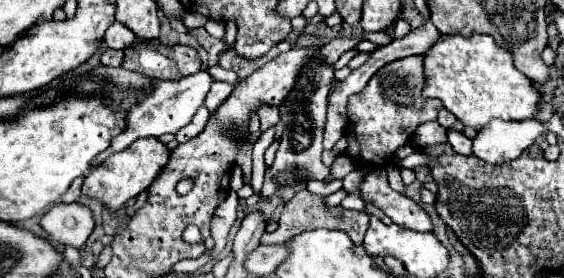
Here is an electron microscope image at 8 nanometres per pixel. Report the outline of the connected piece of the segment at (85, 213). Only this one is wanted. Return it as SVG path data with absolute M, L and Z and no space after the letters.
M58 203L40 219L42 229L56 245L84 247L94 229L92 211L80 203Z

